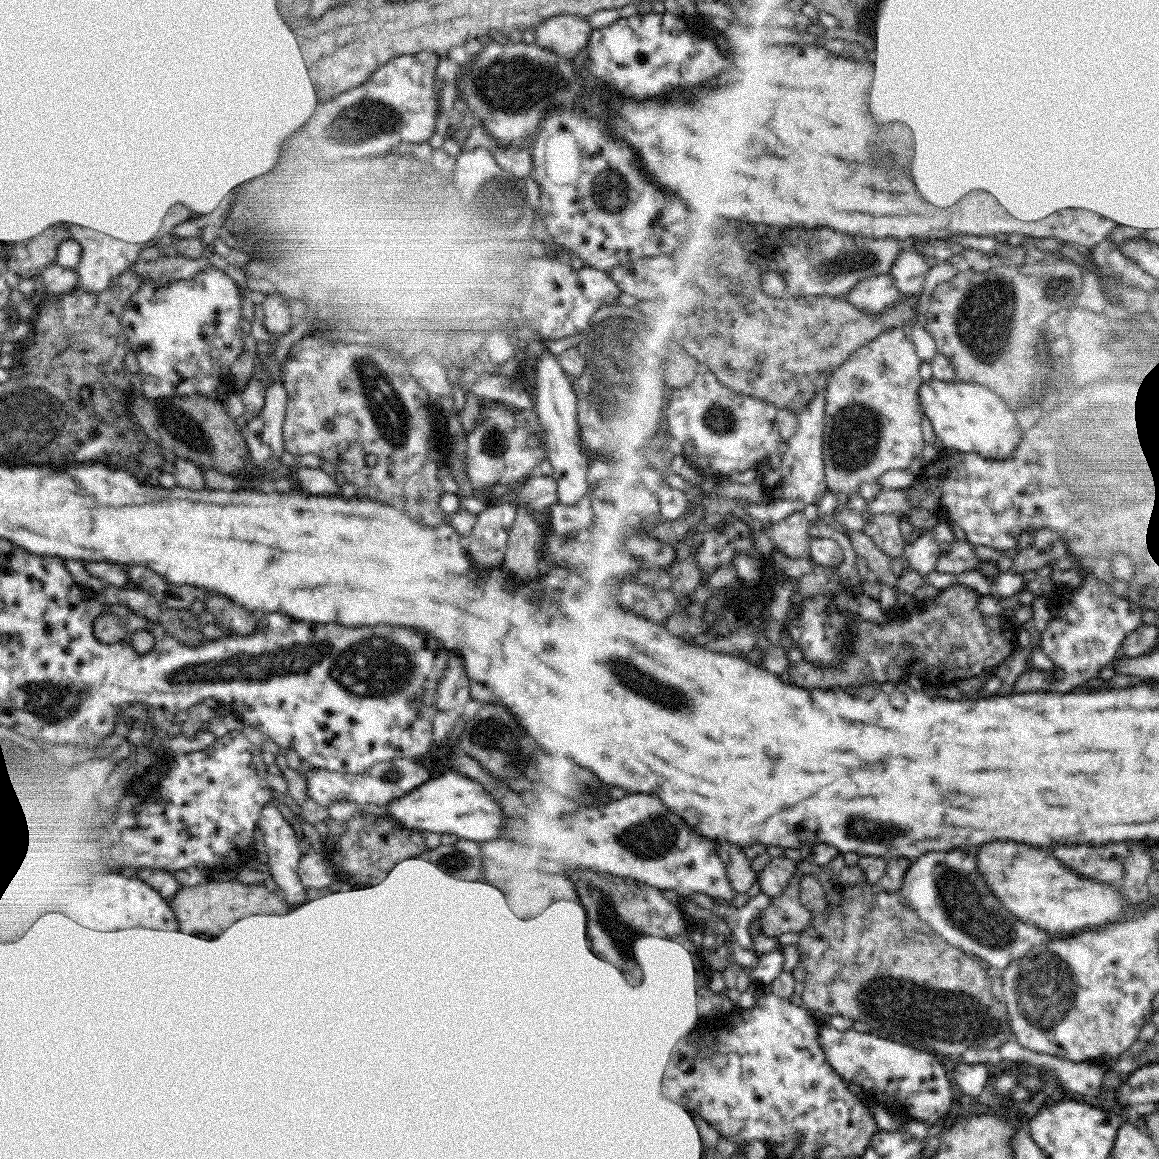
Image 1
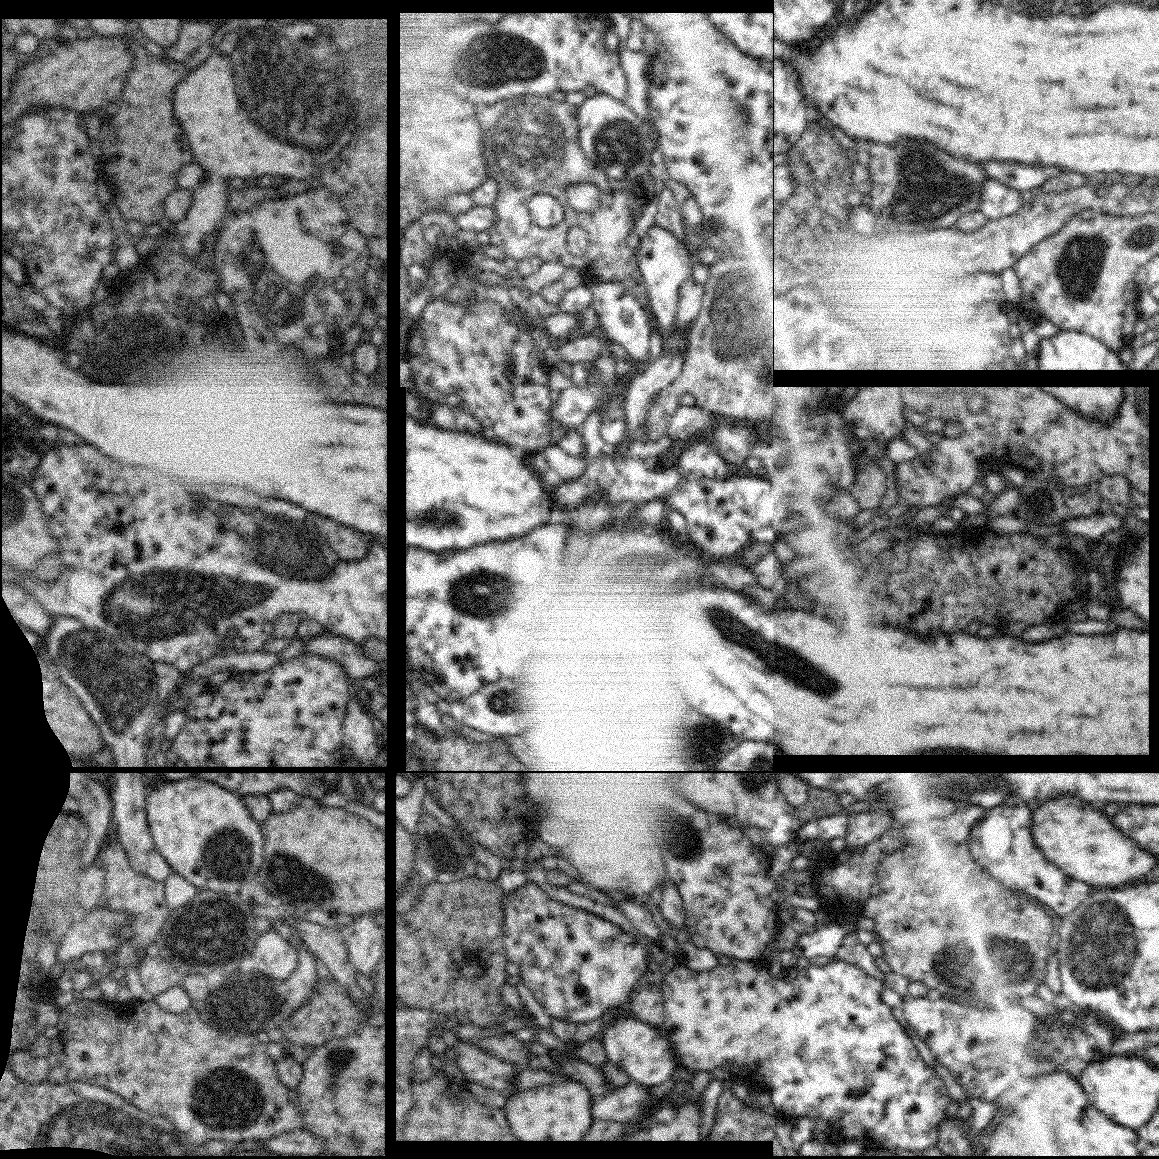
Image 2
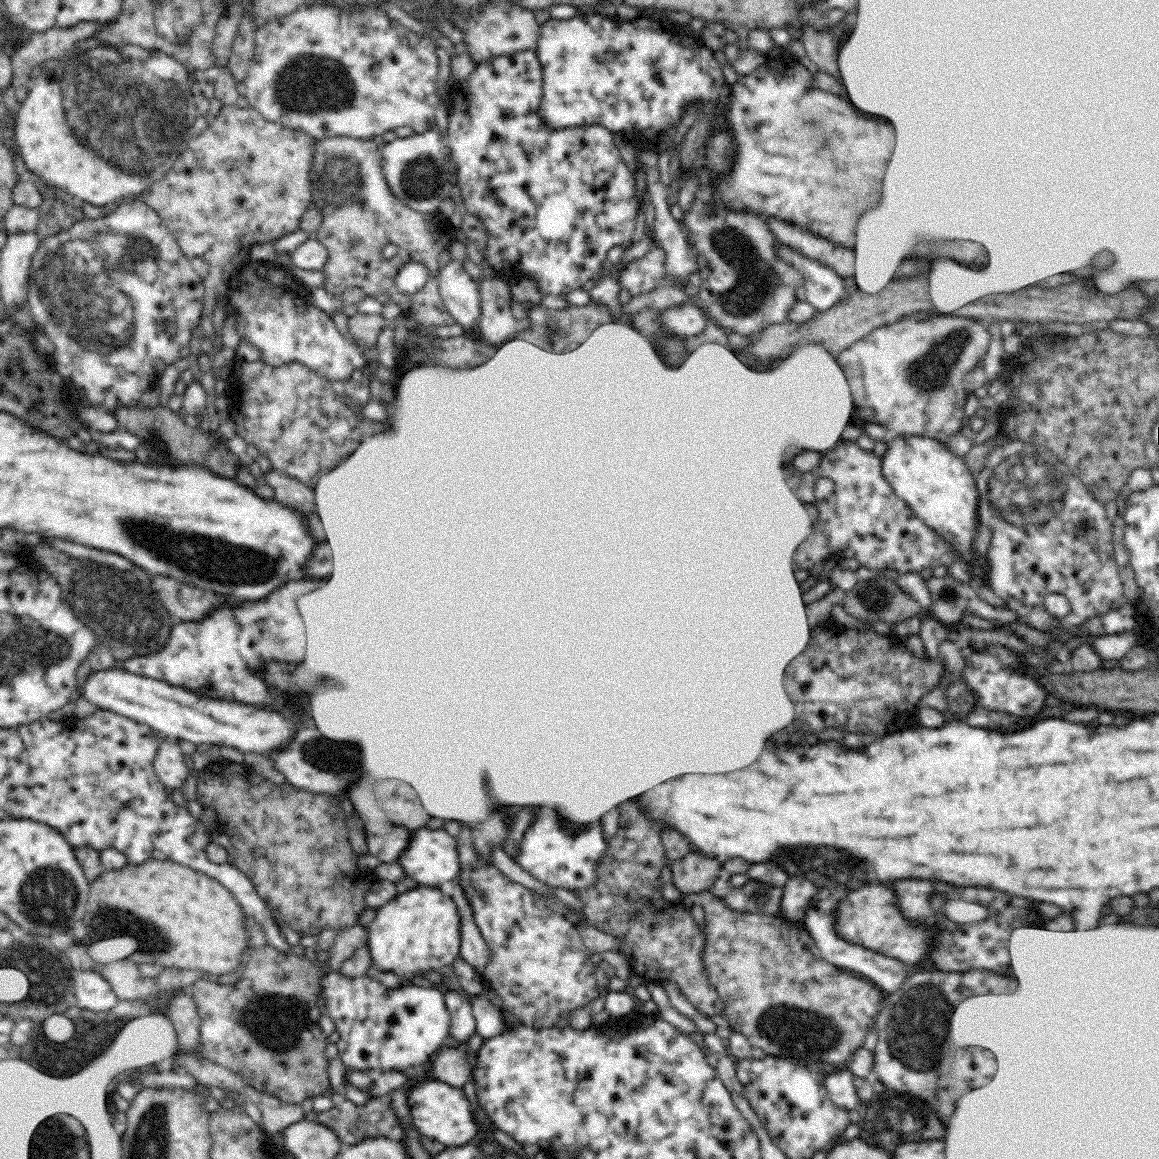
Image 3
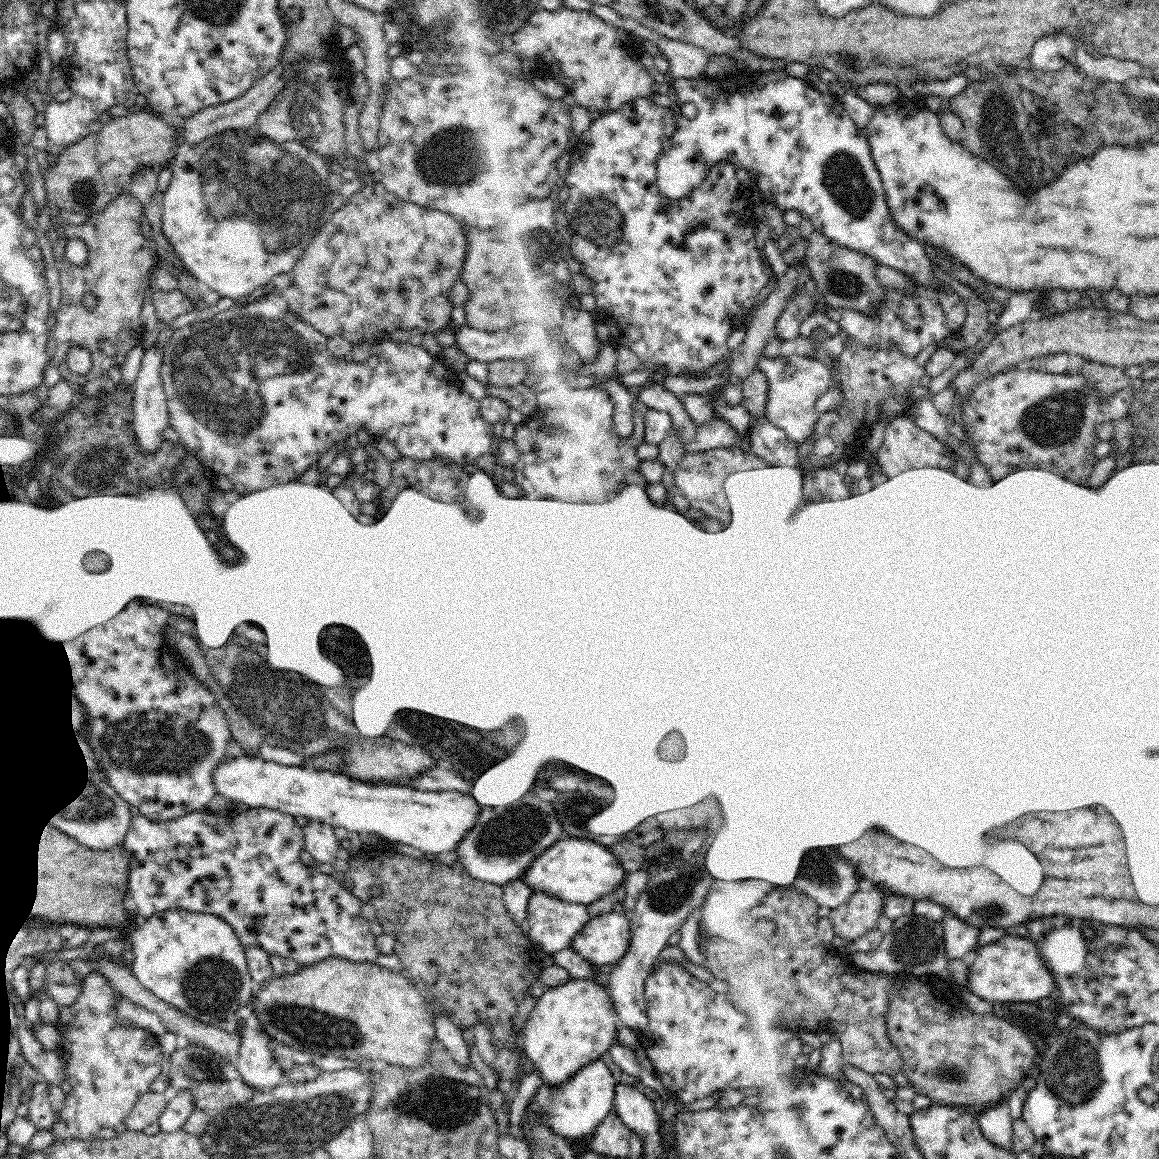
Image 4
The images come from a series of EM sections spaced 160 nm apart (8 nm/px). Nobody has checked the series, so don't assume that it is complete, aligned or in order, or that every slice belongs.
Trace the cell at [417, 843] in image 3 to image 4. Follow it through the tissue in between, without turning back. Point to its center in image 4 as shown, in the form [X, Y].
[605, 940]

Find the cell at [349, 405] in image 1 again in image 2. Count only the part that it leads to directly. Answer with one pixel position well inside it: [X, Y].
[491, 364]

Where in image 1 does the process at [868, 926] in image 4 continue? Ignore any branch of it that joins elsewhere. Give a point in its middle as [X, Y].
[777, 876]

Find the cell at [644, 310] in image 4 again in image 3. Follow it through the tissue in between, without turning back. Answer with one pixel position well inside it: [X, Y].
[555, 202]

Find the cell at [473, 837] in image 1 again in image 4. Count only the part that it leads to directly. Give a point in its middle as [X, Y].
[579, 871]

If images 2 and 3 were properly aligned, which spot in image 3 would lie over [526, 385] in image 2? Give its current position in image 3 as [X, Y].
[335, 419]

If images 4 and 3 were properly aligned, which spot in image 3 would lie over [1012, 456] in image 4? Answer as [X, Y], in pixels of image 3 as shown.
[876, 412]

